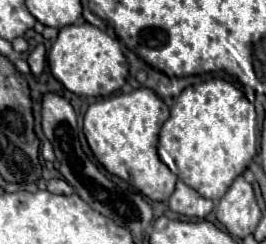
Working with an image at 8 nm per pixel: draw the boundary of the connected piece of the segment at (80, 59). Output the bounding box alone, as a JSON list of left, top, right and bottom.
[48,22,128,96]

